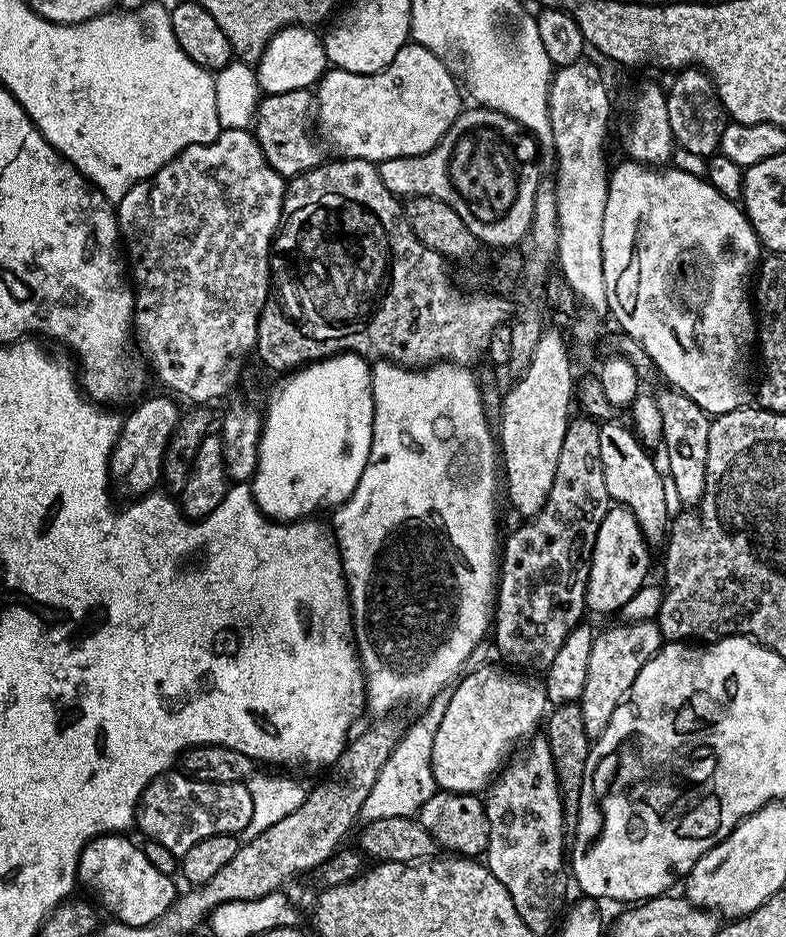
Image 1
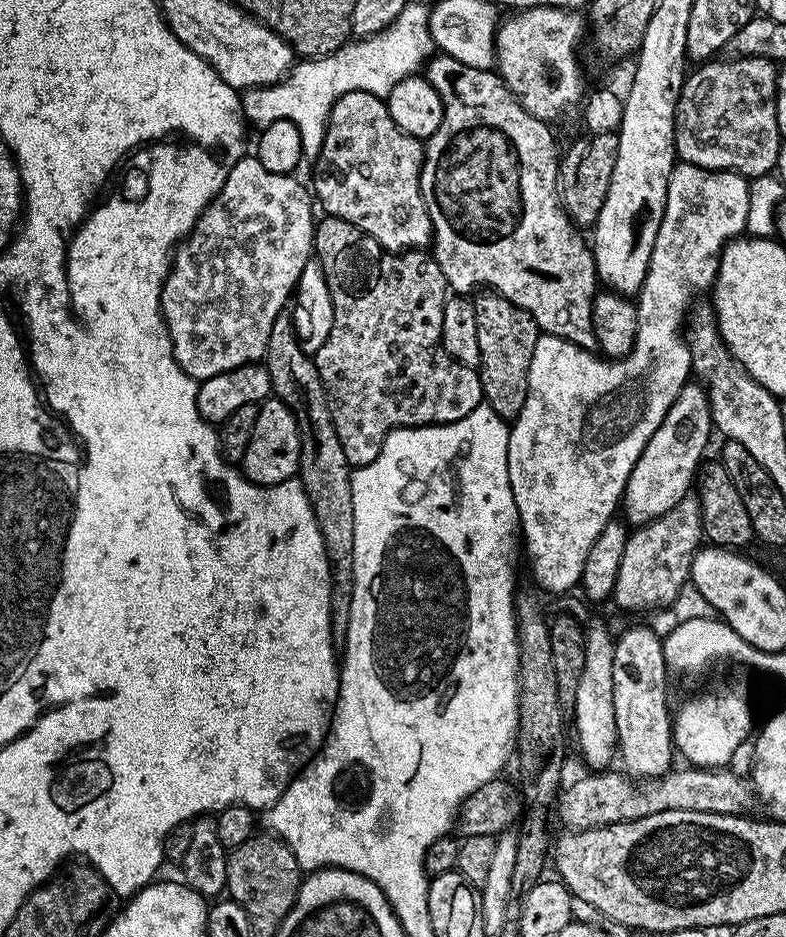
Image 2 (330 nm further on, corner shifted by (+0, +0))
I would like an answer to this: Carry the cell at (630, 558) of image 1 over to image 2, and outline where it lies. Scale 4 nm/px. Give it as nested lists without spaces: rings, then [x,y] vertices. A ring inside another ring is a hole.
[[[689,382],[684,385],[678,398],[674,398],[674,406],[666,410],[662,426],[658,426],[650,442],[646,442],[646,450],[642,450],[626,482],[622,516],[629,525],[649,524],[654,518],[666,514],[666,510],[674,510],[674,506],[678,506],[678,502],[682,502],[682,498],[693,491],[694,481],[706,456],[704,447],[711,436],[714,436],[714,429],[708,395],[700,383]]]

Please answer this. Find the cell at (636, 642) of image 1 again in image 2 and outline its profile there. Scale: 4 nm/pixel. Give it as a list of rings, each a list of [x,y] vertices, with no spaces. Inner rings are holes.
[[[696,494],[684,496],[682,502],[674,506],[674,510],[666,510],[666,514],[654,518],[649,524],[633,527],[628,534],[626,550],[622,553],[622,566],[618,566],[618,582],[614,586],[611,599],[616,600],[617,606],[628,612],[644,612],[647,608],[664,608],[667,604],[674,603],[679,598],[684,584],[686,588],[689,583],[692,563],[704,539],[703,514]]]

